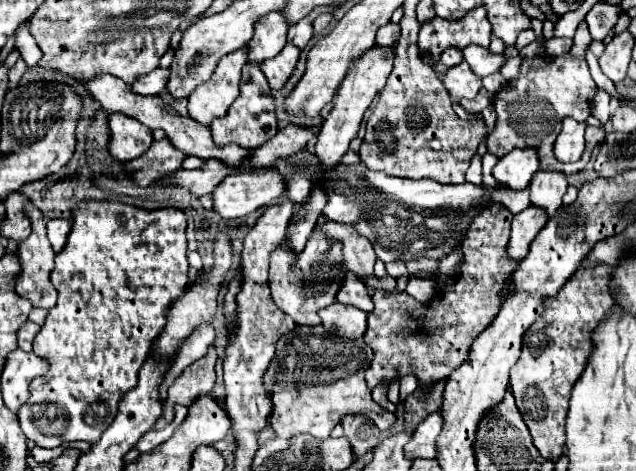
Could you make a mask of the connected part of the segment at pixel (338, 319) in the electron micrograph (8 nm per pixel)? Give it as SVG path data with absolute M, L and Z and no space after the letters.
M332 303L324 309L318 311L322 325L328 331L334 331L342 337L348 339L360 339L366 333L366 313L350 307L350 305L342 305L342 303Z

